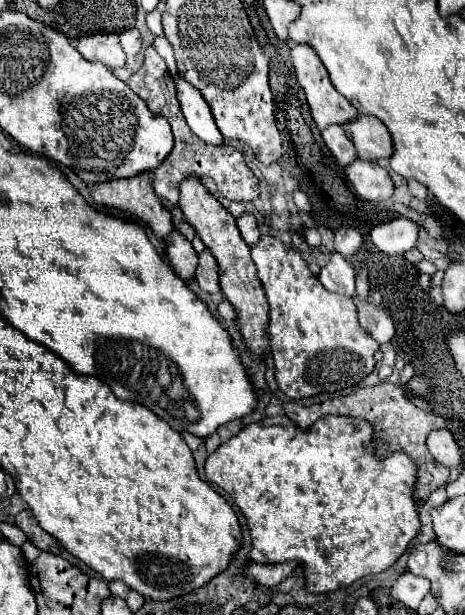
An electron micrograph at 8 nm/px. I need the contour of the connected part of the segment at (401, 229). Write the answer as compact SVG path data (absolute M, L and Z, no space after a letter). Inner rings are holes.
M395 218L391 222L381 222L373 226L371 240L375 248L383 254L403 254L411 250L417 242L419 226L407 218Z

